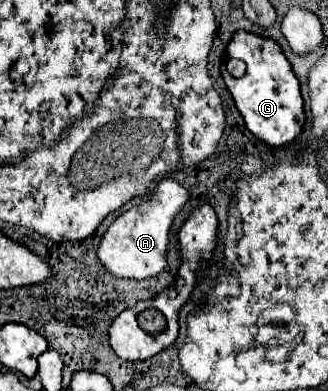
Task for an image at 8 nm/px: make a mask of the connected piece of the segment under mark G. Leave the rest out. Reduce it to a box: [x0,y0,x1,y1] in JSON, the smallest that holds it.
[222,32,306,148]

